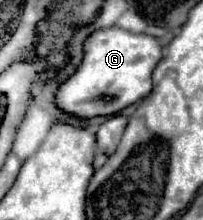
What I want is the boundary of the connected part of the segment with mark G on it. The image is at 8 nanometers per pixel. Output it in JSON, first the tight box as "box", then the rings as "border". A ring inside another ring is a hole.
{"box":[57,27,163,119],"border":[[[109,27],[109,29],[99,29],[95,31],[87,43],[85,43],[85,59],[81,67],[77,69],[75,75],[71,75],[57,91],[57,105],[83,119],[91,119],[97,115],[115,115],[121,109],[129,107],[131,103],[137,103],[139,99],[147,97],[151,93],[151,73],[155,65],[163,59],[163,49],[159,41],[151,35],[137,35],[131,31],[125,31],[121,27]]]}

